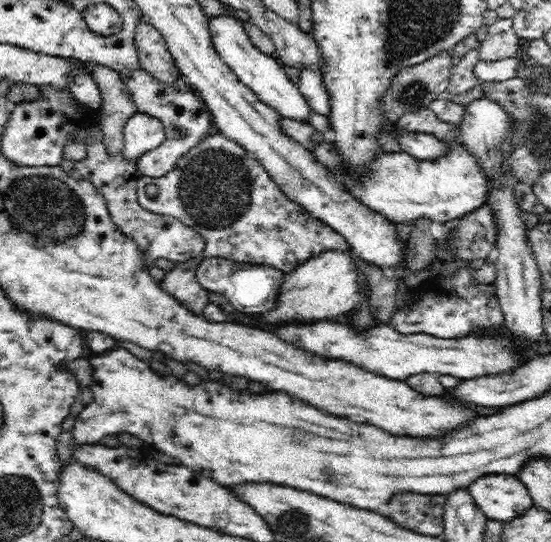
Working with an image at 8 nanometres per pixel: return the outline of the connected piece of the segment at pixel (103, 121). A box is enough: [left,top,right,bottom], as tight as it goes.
[86,62,136,153]

